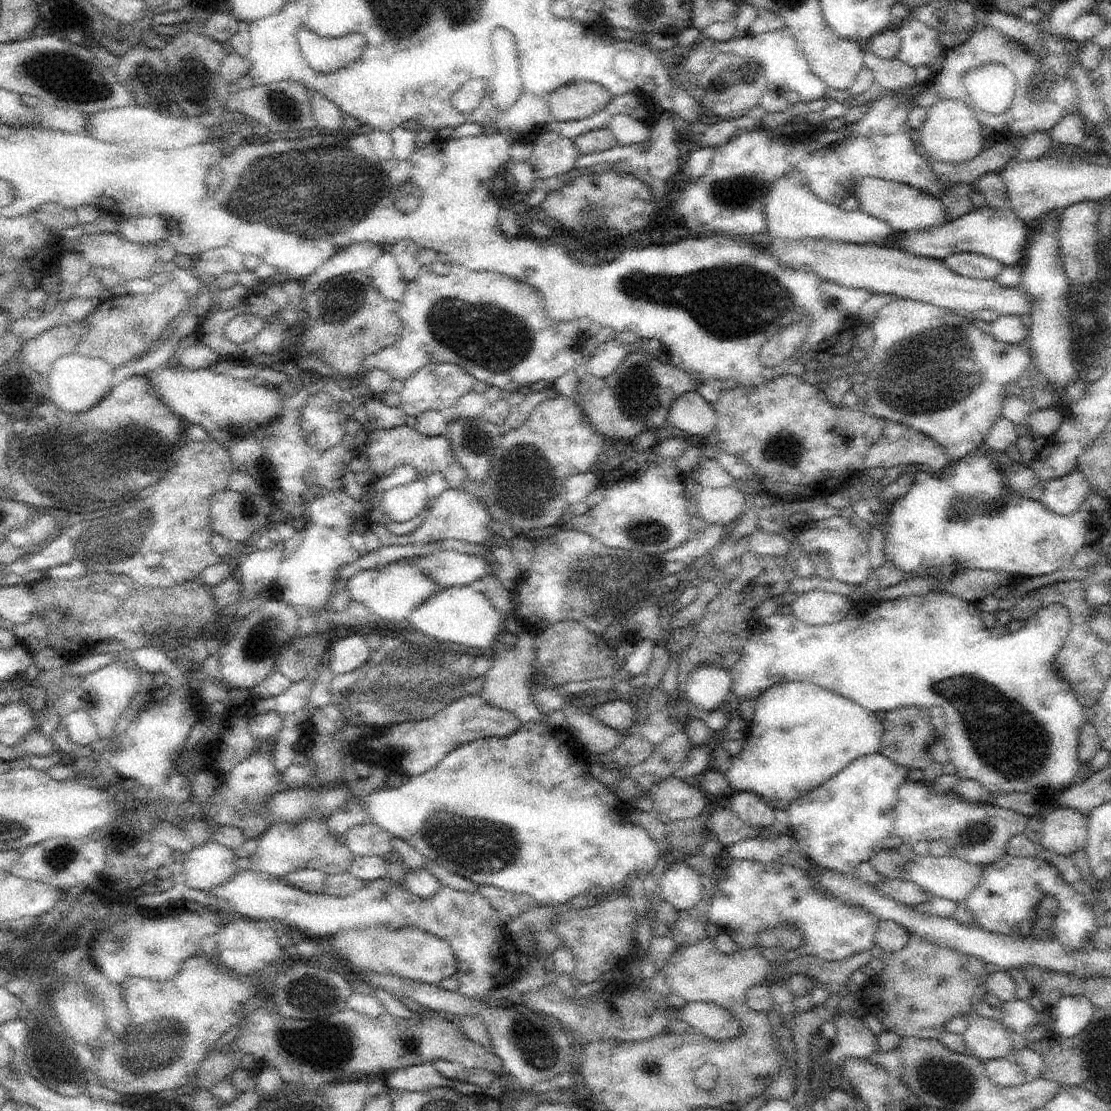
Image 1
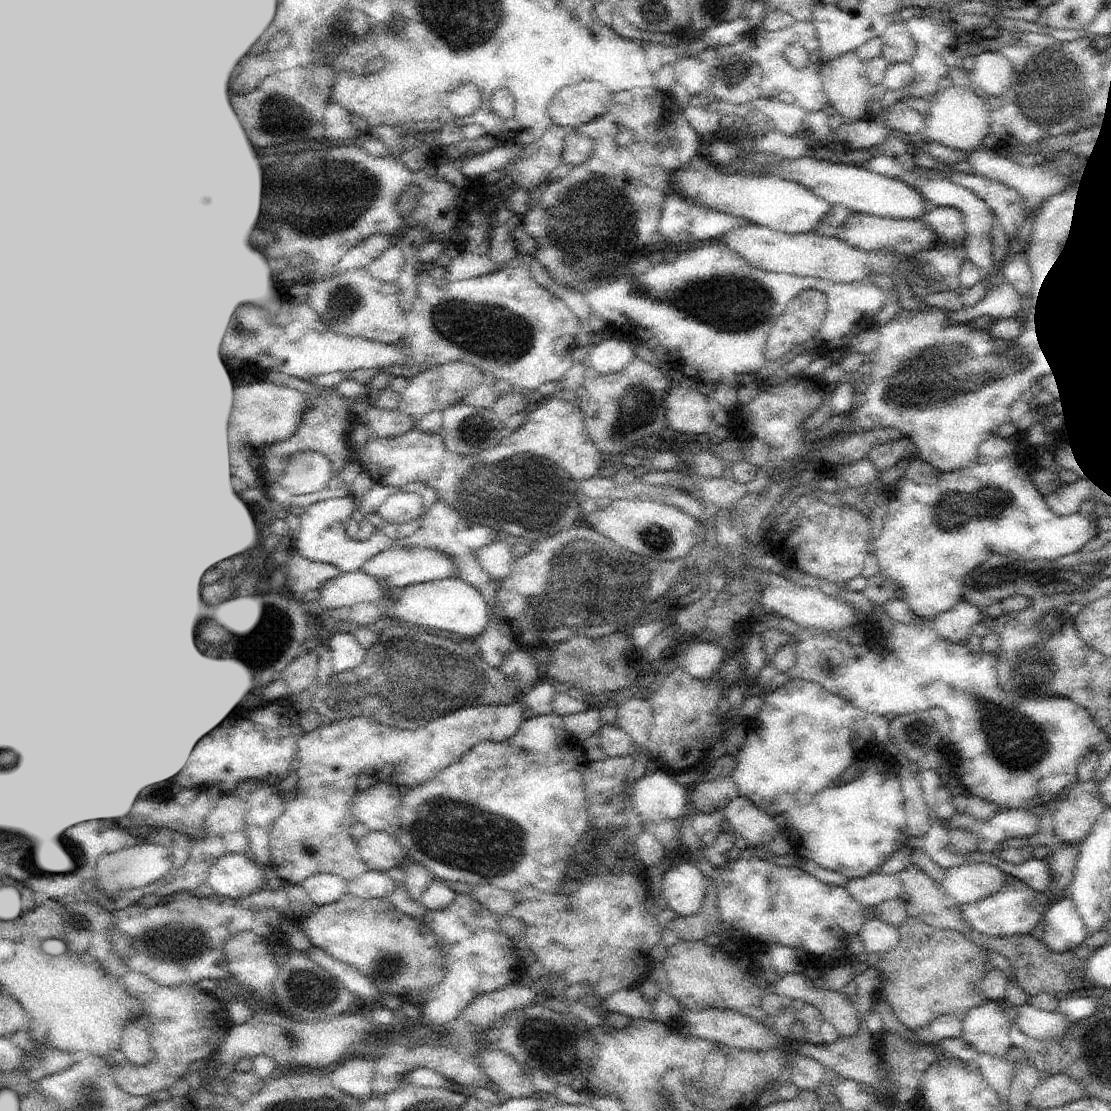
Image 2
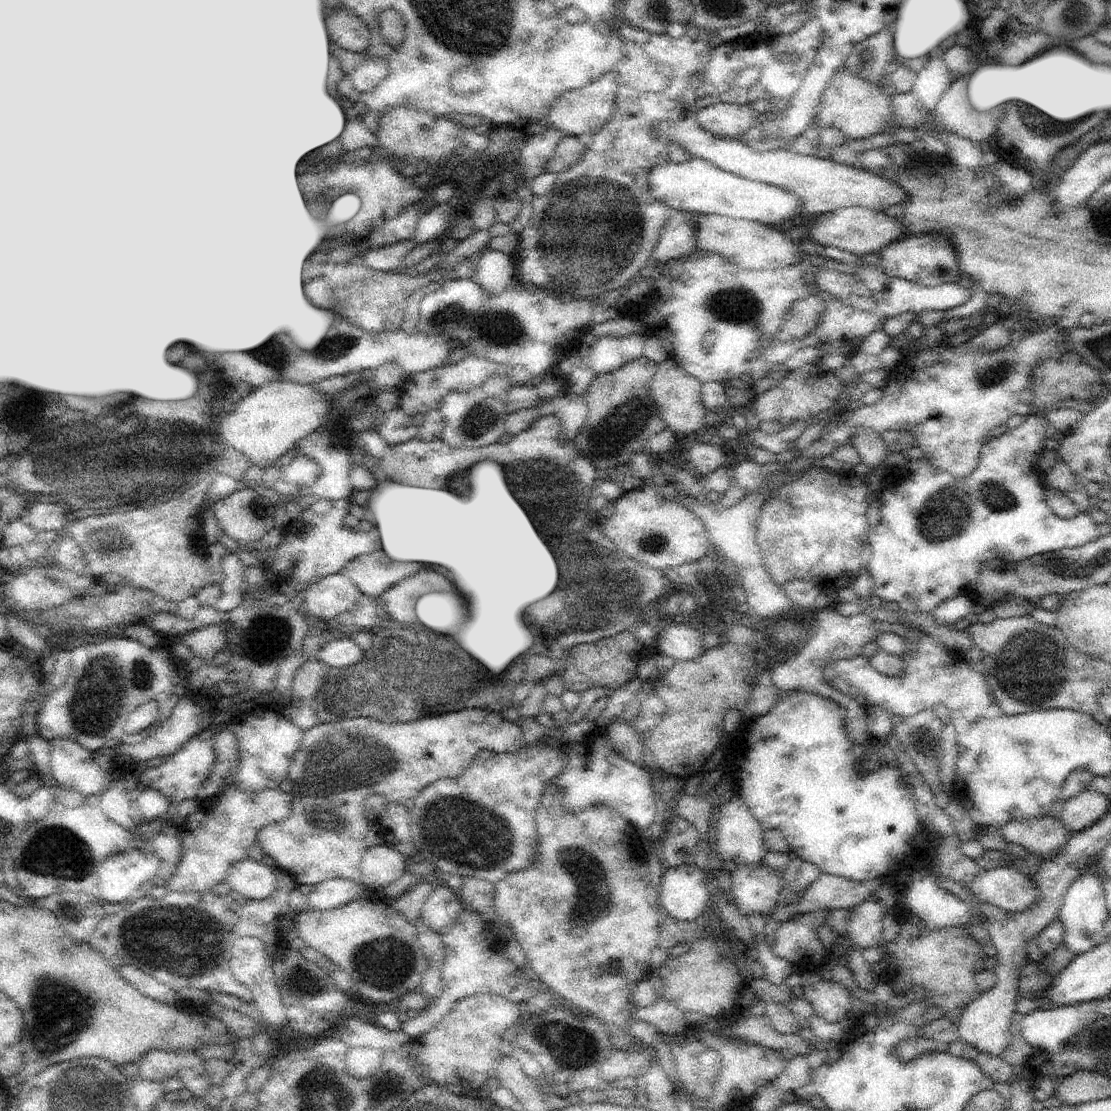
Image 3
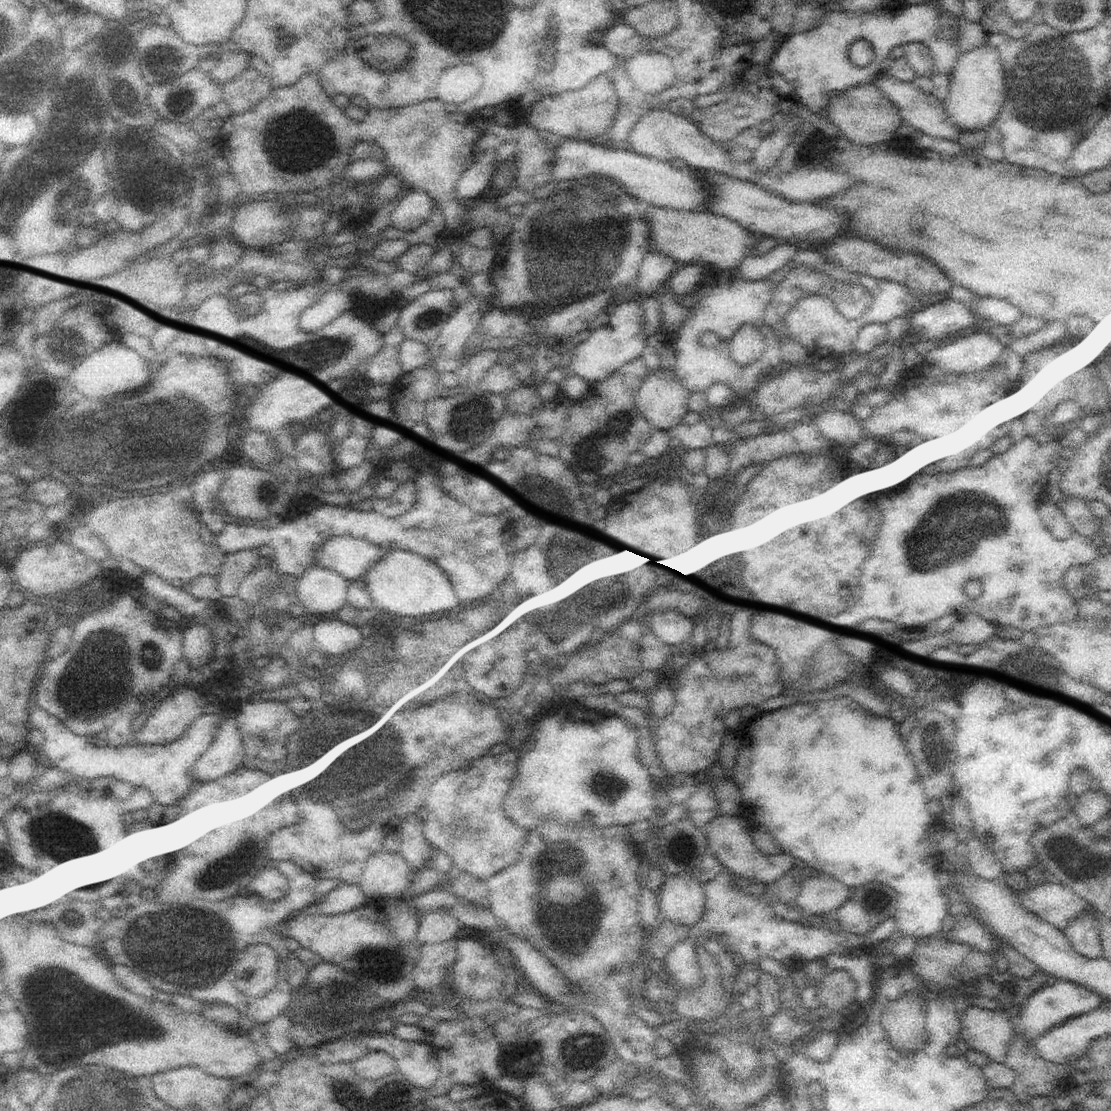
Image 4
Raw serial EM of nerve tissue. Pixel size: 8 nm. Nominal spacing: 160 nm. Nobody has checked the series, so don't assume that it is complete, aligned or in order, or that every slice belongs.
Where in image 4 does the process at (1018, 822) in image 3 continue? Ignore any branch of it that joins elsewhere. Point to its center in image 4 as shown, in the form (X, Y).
(1094, 867)

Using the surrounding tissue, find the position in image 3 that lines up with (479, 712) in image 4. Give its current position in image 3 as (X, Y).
(474, 719)

